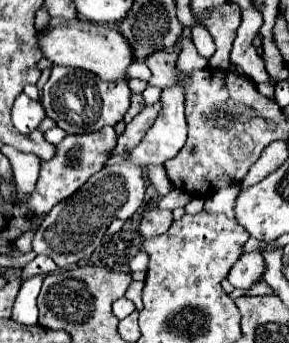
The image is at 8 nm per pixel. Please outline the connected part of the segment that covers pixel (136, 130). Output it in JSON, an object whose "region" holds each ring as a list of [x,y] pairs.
{"region":[[[156,102],[156,104],[146,106],[146,108],[126,126],[126,132],[124,132],[122,136],[118,136],[118,146],[114,148],[114,154],[112,154],[112,156],[122,154],[124,150],[132,150],[132,148],[142,140],[142,136],[146,134],[146,130],[154,124],[154,120],[158,118],[160,110],[162,110],[162,102]]]}

